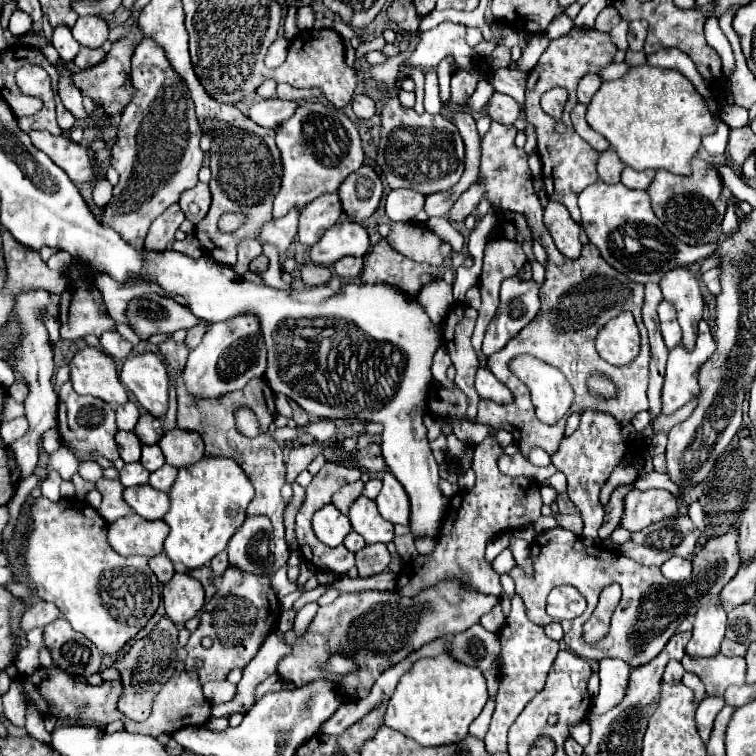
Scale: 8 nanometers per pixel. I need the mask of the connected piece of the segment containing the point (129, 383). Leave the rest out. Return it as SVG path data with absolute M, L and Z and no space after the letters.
M146 352L130 356L122 366L122 384L152 416L162 418L168 410L168 372L160 356Z

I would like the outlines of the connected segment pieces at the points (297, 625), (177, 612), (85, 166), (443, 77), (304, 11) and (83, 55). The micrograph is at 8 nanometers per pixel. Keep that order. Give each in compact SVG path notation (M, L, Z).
M312 602L306 604L306 606L298 610L293 626L298 636L302 636L302 634L306 632L306 628L308 628L308 622L312 620L312 616L314 616L314 612L317 612L318 608L319 608L318 603Z
M174 574L172 580L164 584L162 600L164 600L166 616L180 626L202 610L204 588L196 578L188 574Z
M34 130L30 140L40 152L50 156L50 160L60 166L74 184L92 182L96 178L96 168L90 162L92 152L88 152L86 146L74 144L64 136L52 136L46 130Z
M444 60L436 72L438 72L438 86L440 86L440 100L442 100L442 106L448 104L450 100L450 66L454 66L454 60Z
M302 6L296 12L296 26L298 30L310 30L314 24L314 12L310 6Z
M80 48L78 56L74 58L74 64L76 64L80 70L86 70L86 68L92 68L92 66L100 64L102 60L104 60L104 50L102 50L102 48L96 48L96 50Z

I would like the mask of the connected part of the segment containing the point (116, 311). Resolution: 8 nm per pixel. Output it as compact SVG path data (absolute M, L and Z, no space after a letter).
M96 274L94 276L94 282L98 286L98 290L102 292L102 298L104 298L104 304L108 308L108 314L118 322L118 324L126 324L130 326L130 322L126 320L126 304L134 298L134 296L140 296L140 294L148 294L148 292L156 292L156 294L162 294L162 288L154 282L136 282L136 284L126 284L126 288L120 288L116 286L116 280L112 280L110 276L102 276L102 274Z

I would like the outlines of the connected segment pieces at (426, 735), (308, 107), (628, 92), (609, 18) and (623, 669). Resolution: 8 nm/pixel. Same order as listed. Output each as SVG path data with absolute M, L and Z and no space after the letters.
M438 654L418 660L400 678L388 702L384 724L424 746L456 744L466 738L468 726L482 712L486 700L486 680L478 668L470 668L448 654Z
M302 102L302 104L298 104L296 112L286 122L276 126L276 146L280 150L280 160L282 160L284 170L282 170L280 190L274 196L272 218L286 216L286 212L290 208L294 208L294 204L298 204L298 208L304 208L314 198L318 198L322 194L336 192L338 186L344 182L344 178L348 174L356 172L364 164L364 150L362 150L362 142L360 142L360 134L358 134L356 124L344 112L340 112L336 108L328 108L324 102Z
M648 64L630 68L624 78L604 82L588 106L586 120L630 168L664 168L680 176L690 176L690 160L700 150L702 138L712 134L718 124L684 74L674 68L652 68Z
M606 6L597 16L594 29L598 32L610 32L610 30L620 22L618 11L612 6Z
M612 658L600 660L600 668L598 668L600 692L598 696L592 698L592 706L590 706L594 714L604 714L622 702L622 698L626 696L630 672L632 666L626 664L624 660L612 660Z

